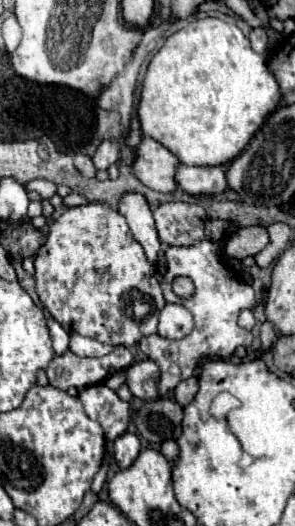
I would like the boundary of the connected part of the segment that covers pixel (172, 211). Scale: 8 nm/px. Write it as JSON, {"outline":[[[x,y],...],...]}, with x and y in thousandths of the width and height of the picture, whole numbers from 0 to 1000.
{"outline":[[[549,386],[522,397],[542,458],[597,470],[644,470],[698,454],[698,401],[664,386]]]}

